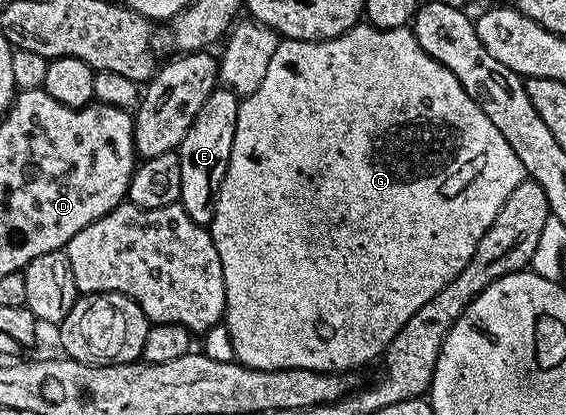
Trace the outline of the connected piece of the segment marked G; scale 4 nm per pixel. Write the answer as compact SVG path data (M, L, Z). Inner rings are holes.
M359 23L353 25L346 33L341 33L339 37L327 41L279 40L276 55L272 55L272 63L268 63L268 75L264 75L264 83L260 83L256 91L241 98L236 119L236 135L232 139L232 155L228 159L228 171L224 175L224 183L220 183L218 197L214 200L214 218L210 220L208 226L216 243L216 255L220 255L220 267L224 267L226 292L224 329L226 325L227 331L230 332L230 345L234 348L233 356L237 364L246 365L249 369L307 369L317 373L346 373L354 371L350 369L358 369L361 365L368 364L373 357L381 358L389 347L390 340L402 330L404 323L408 323L408 319L412 319L412 315L416 315L416 311L420 311L420 307L424 307L424 303L428 303L432 295L436 295L444 286L452 283L452 279L456 279L460 271L464 271L480 239L484 239L488 227L492 227L496 215L500 215L500 207L504 207L504 199L508 199L508 195L512 195L512 191L516 191L516 187L520 187L520 183L524 180L527 180L526 168L520 163L520 159L516 159L516 151L508 147L508 139L504 139L504 135L496 131L496 123L492 123L492 119L488 119L488 115L484 115L482 108L470 98L468 91L460 87L456 75L452 75L448 67L436 63L436 59L432 59L424 52L413 28L377 29L369 23Z

